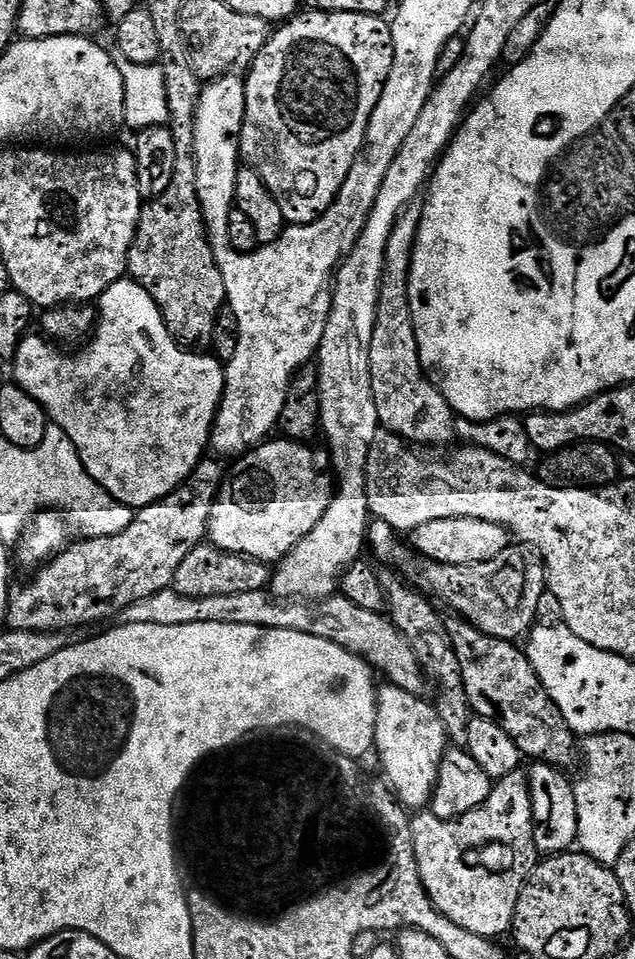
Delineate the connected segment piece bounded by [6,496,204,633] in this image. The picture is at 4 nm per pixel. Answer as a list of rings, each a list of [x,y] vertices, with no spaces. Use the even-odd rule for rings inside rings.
[[[176,496],[176,500],[159,500],[160,508],[147,504],[133,515],[130,526],[113,536],[93,536],[80,538],[80,541],[69,543],[63,552],[53,556],[47,564],[35,573],[33,580],[20,584],[8,593],[7,627],[13,632],[30,630],[31,632],[62,632],[68,628],[80,628],[83,624],[96,624],[99,620],[108,620],[111,616],[119,617],[134,602],[142,602],[142,598],[150,598],[150,594],[158,594],[163,588],[172,586],[174,570],[190,554],[188,544],[180,540],[180,536],[196,536],[200,532],[200,508],[204,508],[204,500],[200,504],[188,504],[192,496]]]

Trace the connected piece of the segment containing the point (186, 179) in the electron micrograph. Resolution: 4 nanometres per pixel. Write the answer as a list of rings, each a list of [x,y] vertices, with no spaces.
[[[187,44],[163,45],[158,61],[166,78],[166,102],[170,117],[170,129],[173,142],[176,144],[175,172],[173,181],[160,197],[149,200],[140,209],[140,224],[136,227],[136,237],[128,251],[127,275],[136,280],[148,291],[150,298],[158,302],[158,310],[170,330],[170,334],[189,350],[204,350],[211,345],[212,333],[216,331],[216,320],[226,304],[223,275],[220,273],[217,253],[208,240],[208,232],[204,228],[204,215],[196,197],[196,157],[192,154],[194,146],[194,120],[196,104],[200,100],[202,81],[192,68],[192,57]]]

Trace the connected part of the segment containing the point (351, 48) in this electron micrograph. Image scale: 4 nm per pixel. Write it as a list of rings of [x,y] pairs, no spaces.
[[[304,10],[299,14],[292,17],[291,20],[281,23],[279,25],[280,28],[271,33],[268,37],[268,41],[266,42],[266,46],[262,46],[262,50],[258,54],[258,58],[254,58],[254,62],[252,63],[252,67],[247,69],[246,79],[244,80],[244,125],[242,126],[242,130],[240,131],[240,154],[243,160],[243,163],[247,165],[247,167],[255,170],[258,175],[262,178],[262,182],[266,187],[272,191],[272,195],[276,197],[276,201],[278,202],[278,206],[282,210],[282,214],[284,215],[285,221],[289,225],[299,226],[302,224],[310,224],[310,216],[313,216],[314,219],[318,220],[321,216],[324,215],[325,212],[329,211],[333,207],[332,204],[337,203],[338,197],[344,191],[344,183],[346,182],[346,178],[350,174],[350,170],[354,166],[354,162],[360,157],[360,152],[364,148],[364,139],[366,138],[366,130],[368,129],[368,123],[370,122],[370,114],[374,114],[374,106],[378,106],[378,98],[382,98],[382,90],[386,86],[386,78],[390,74],[390,70],[394,66],[394,46],[392,45],[392,25],[389,23],[387,19],[383,15],[371,16],[370,14],[362,14],[362,13],[346,13],[346,12],[317,12],[315,10]]]

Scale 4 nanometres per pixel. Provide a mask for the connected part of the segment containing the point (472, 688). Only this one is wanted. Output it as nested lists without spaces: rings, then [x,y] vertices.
[[[445,609],[441,613],[441,617],[452,642],[457,663],[460,666],[460,674],[471,713],[486,717],[501,726],[502,730],[510,735],[510,738],[514,738],[515,745],[518,746],[521,755],[527,759],[530,757],[530,760],[546,763],[561,770],[568,770],[568,767],[575,760],[577,763],[577,737],[572,731],[571,725],[567,724],[562,718],[556,703],[553,702],[537,678],[537,674],[532,669],[525,651],[520,649],[513,641],[486,637],[454,610]]]

